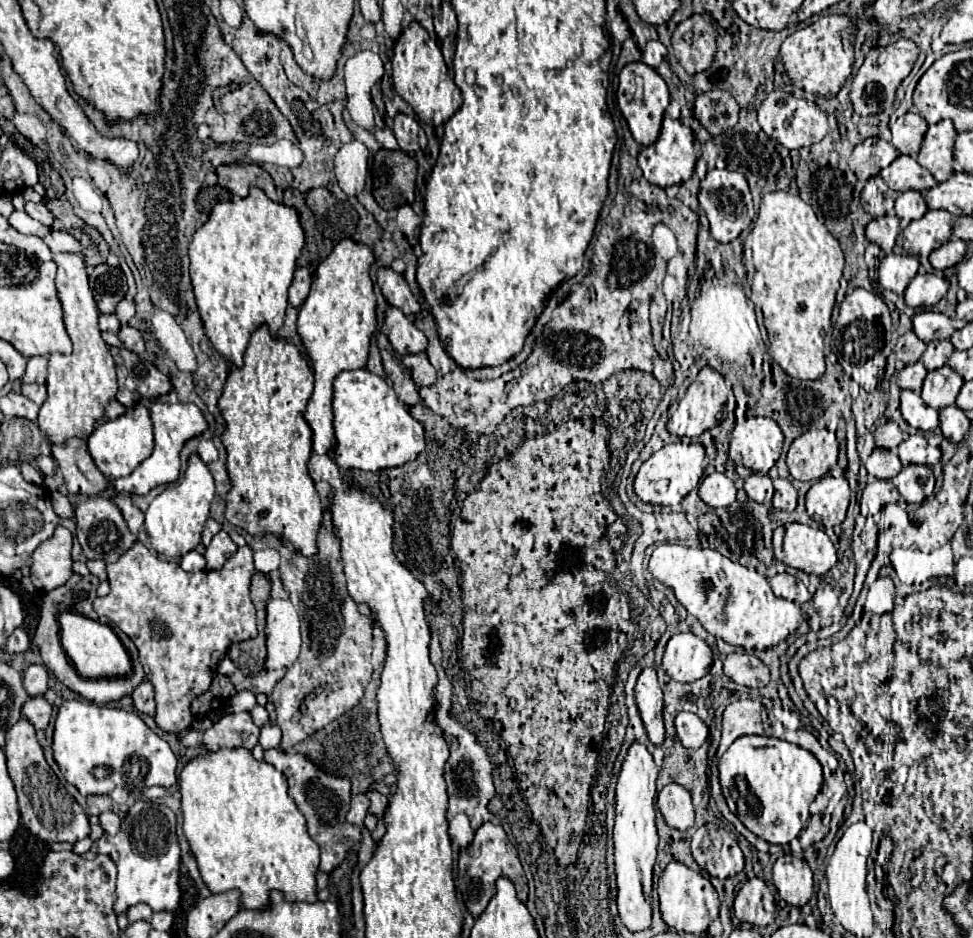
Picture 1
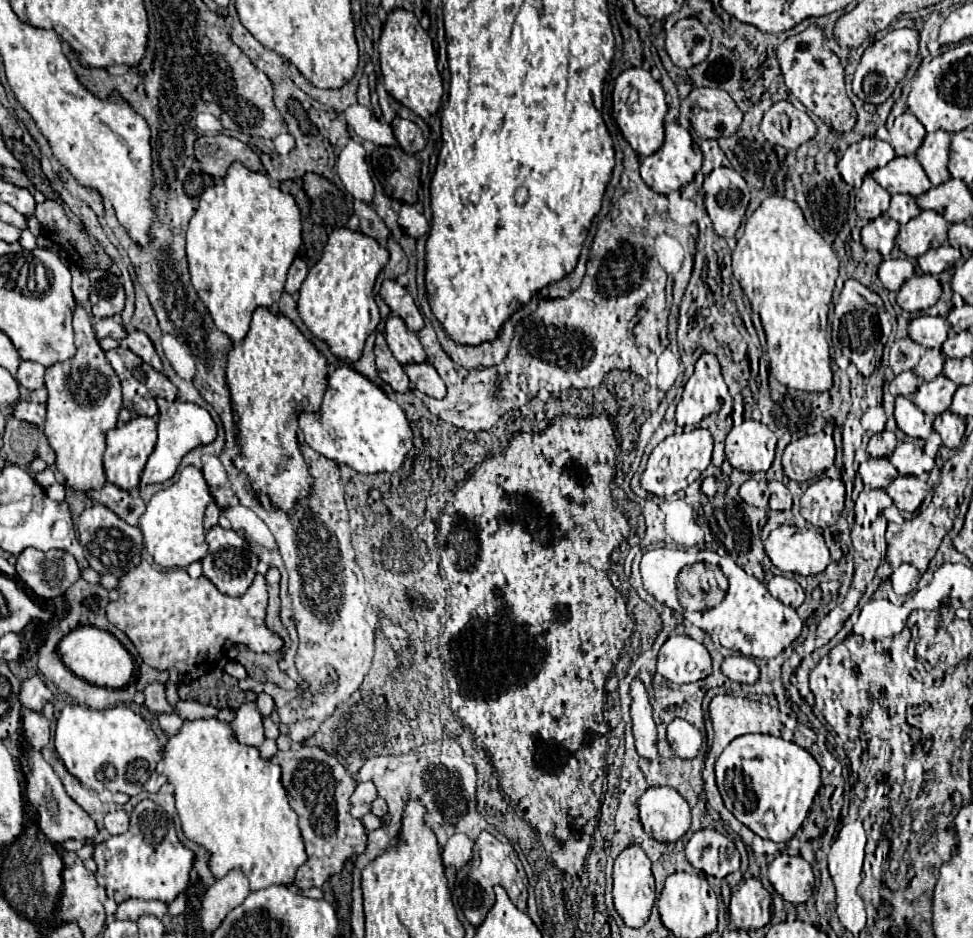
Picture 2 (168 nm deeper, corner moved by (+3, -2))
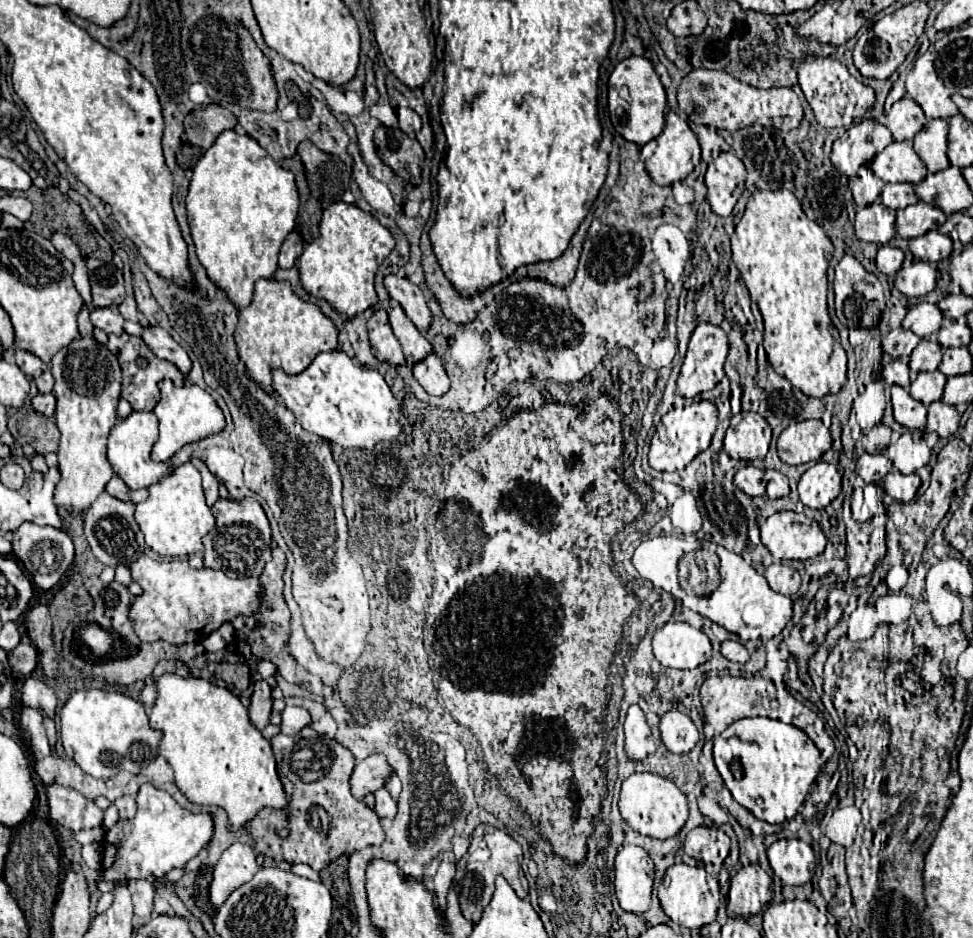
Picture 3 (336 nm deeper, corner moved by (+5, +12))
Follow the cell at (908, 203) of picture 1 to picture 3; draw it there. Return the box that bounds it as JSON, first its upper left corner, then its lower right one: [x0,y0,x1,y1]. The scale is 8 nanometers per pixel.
[881,182,919,210]

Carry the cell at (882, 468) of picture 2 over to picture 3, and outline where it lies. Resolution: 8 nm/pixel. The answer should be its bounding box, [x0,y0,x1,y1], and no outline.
[857,454,893,482]

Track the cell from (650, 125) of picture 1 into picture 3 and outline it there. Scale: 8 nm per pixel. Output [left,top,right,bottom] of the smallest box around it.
[609,56,667,144]

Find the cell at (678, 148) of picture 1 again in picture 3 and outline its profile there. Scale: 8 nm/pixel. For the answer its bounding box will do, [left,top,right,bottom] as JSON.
[641,112,701,186]

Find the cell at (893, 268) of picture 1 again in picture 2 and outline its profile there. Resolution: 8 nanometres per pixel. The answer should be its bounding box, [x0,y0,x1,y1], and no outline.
[879,258,913,292]

